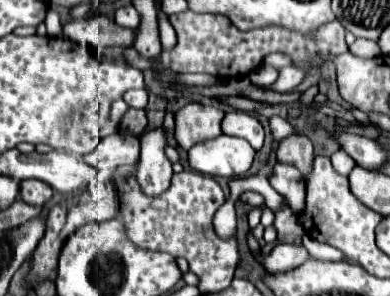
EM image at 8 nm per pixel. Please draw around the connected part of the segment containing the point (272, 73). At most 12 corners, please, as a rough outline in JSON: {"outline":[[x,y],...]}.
{"outline":[[265,67],[249,73],[249,79],[259,87],[271,87],[279,71]]}

